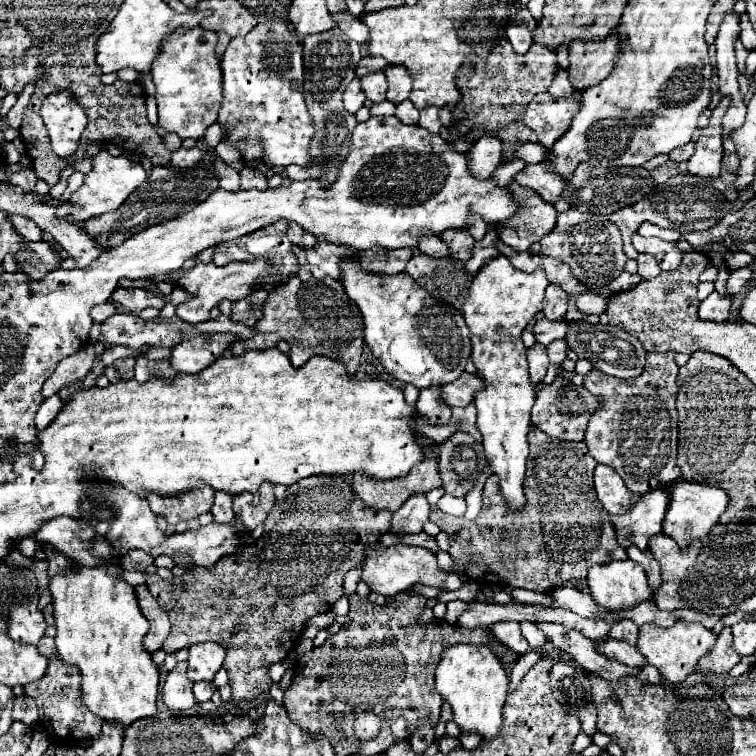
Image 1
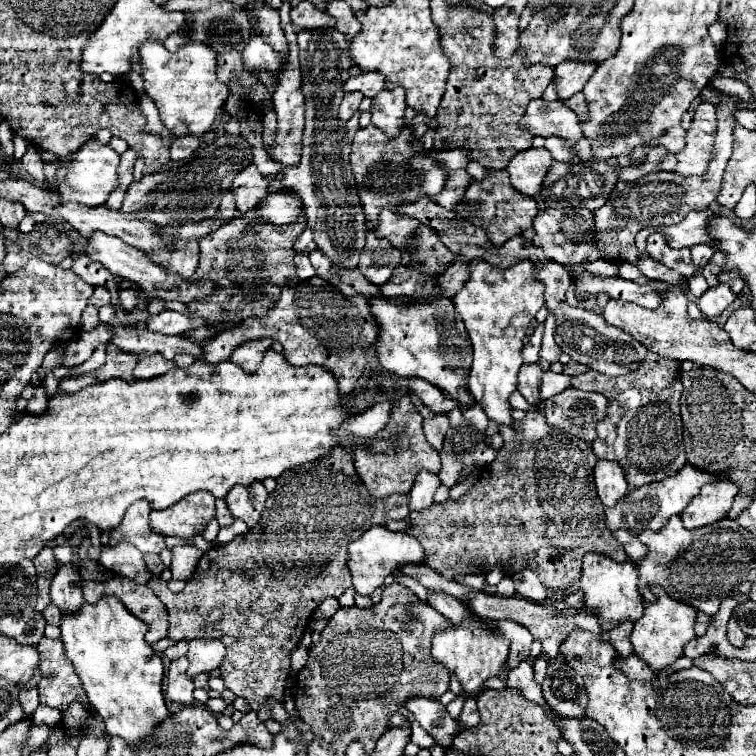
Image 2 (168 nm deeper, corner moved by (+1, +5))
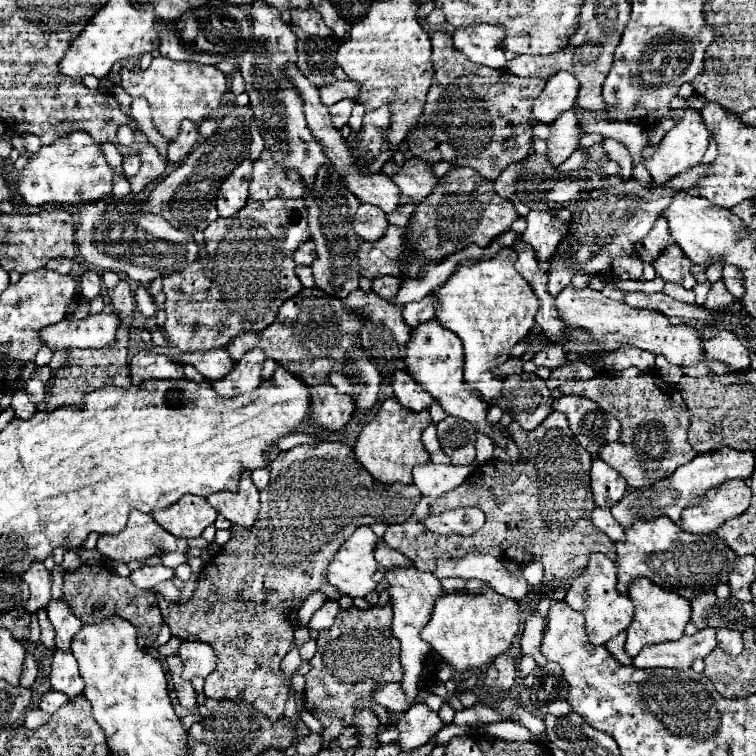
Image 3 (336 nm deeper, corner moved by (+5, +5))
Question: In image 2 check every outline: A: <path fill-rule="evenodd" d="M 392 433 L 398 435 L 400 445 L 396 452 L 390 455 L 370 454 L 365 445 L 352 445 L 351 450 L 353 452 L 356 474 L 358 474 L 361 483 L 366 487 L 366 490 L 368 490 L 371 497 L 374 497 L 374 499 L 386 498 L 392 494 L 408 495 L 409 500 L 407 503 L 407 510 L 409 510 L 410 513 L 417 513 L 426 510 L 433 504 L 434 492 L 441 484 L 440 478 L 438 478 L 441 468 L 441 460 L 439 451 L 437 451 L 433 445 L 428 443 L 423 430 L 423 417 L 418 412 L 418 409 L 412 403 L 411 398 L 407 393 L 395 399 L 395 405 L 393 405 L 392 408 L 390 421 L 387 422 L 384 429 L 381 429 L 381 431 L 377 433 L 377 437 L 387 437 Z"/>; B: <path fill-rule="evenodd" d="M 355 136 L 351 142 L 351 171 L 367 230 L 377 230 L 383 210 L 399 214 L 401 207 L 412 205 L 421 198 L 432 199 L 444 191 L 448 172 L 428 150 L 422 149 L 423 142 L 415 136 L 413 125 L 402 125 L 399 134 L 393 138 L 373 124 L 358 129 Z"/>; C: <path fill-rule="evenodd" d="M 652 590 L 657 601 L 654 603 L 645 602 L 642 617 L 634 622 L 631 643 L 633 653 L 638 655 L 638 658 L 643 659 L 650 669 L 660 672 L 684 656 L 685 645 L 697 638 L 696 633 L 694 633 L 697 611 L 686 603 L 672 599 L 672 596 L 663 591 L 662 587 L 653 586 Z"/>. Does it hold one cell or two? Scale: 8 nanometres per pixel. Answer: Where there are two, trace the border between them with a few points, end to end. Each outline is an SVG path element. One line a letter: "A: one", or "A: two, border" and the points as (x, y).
A: two, border (437, 474), (425, 469), (420, 470), (407, 494)
B: one
C: one

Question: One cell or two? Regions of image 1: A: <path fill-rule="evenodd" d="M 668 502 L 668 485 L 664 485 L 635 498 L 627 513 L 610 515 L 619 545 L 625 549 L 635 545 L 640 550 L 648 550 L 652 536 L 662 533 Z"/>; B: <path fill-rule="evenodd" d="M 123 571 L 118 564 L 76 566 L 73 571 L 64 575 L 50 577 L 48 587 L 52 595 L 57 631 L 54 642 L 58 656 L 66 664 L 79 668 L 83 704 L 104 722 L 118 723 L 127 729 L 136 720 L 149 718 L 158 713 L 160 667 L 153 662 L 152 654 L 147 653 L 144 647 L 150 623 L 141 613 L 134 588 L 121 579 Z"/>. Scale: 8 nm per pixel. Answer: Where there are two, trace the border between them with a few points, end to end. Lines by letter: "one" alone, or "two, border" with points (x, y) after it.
A: one
B: one

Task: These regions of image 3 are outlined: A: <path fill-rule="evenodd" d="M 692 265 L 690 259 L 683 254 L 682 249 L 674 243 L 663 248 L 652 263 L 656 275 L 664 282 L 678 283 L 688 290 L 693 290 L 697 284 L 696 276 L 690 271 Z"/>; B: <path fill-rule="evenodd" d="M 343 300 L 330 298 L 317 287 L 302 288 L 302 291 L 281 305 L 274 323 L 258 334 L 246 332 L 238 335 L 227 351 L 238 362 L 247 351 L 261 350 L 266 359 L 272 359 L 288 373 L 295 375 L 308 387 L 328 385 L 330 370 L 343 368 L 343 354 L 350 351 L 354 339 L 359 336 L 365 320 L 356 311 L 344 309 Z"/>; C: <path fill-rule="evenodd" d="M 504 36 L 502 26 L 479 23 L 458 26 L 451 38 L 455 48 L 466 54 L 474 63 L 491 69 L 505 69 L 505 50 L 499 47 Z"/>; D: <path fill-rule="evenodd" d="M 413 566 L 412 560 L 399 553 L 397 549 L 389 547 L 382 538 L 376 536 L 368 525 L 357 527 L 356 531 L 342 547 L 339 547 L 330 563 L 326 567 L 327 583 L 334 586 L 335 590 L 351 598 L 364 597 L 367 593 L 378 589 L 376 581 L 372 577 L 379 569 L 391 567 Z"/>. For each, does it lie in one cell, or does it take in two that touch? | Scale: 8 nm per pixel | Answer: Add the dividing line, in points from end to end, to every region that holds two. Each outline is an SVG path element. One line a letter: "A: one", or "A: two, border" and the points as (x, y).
A: one
B: one
C: one
D: two, border (382, 541), (380, 540), (373, 547), (373, 558), (380, 568)

